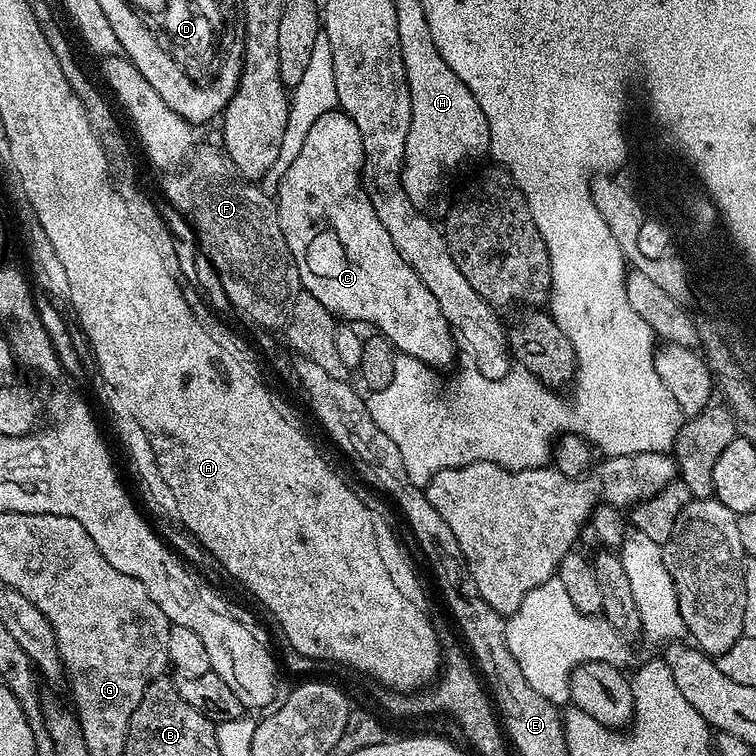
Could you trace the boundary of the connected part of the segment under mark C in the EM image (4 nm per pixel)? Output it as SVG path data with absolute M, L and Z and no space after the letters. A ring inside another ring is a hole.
M333 110L322 114L318 118L318 122L314 122L314 126L310 126L310 134L306 134L306 142L302 142L302 150L298 150L294 162L290 162L290 166L286 169L286 174L282 174L282 182L274 194L276 209L278 210L278 226L282 226L282 238L286 238L286 246L290 246L290 254L298 266L300 287L314 298L318 298L318 302L322 302L322 306L326 306L326 310L330 310L333 316L341 321L356 322L352 320L361 320L364 324L373 324L376 327L373 329L379 335L387 338L397 353L413 356L421 360L423 364L427 364L429 368L441 370L440 368L446 367L455 358L456 352L458 353L458 345L452 337L452 331L438 306L438 301L434 299L434 294L430 294L430 290L422 282L422 278L418 278L418 274L402 258L402 254L394 246L390 234L386 234L386 226L382 226L382 222L378 222L378 214L374 214L374 206L368 200L368 195L364 193L363 166L362 134L358 134L358 126L354 126L354 122L345 112Z

